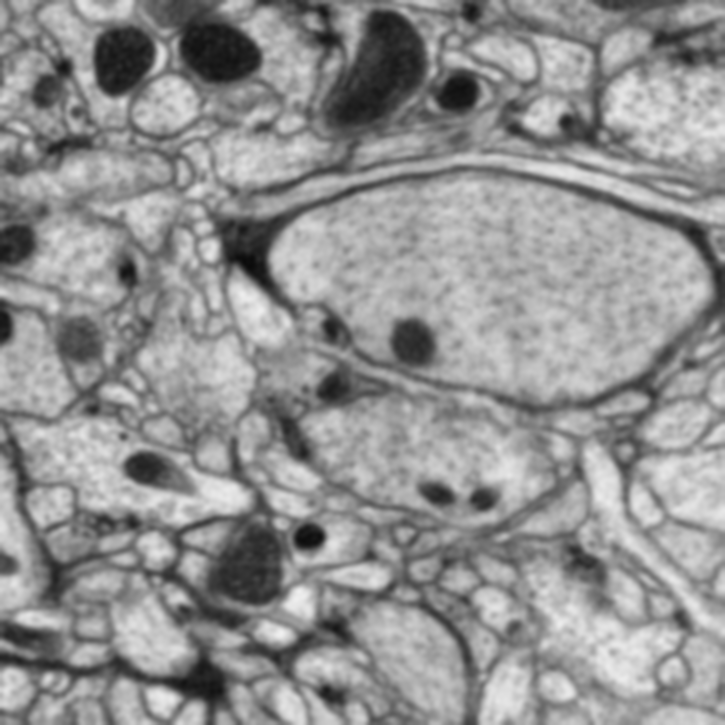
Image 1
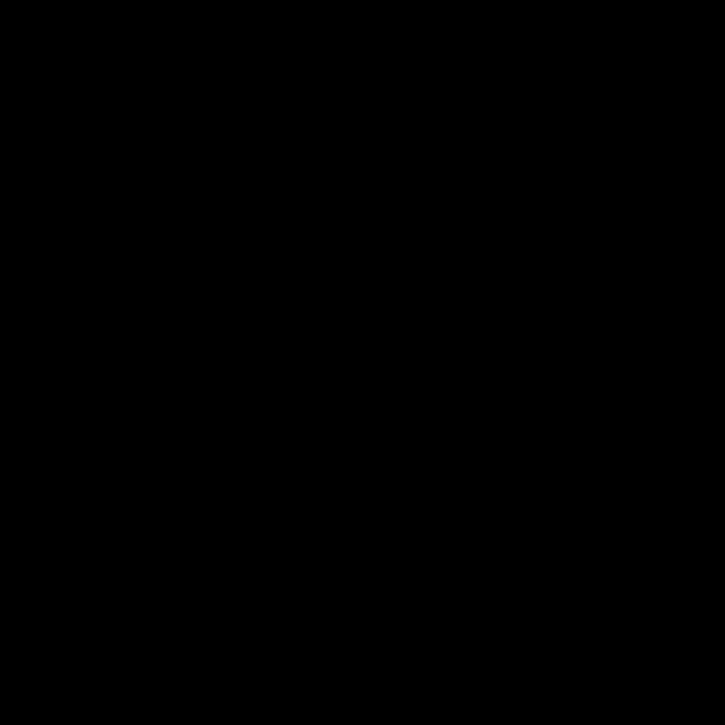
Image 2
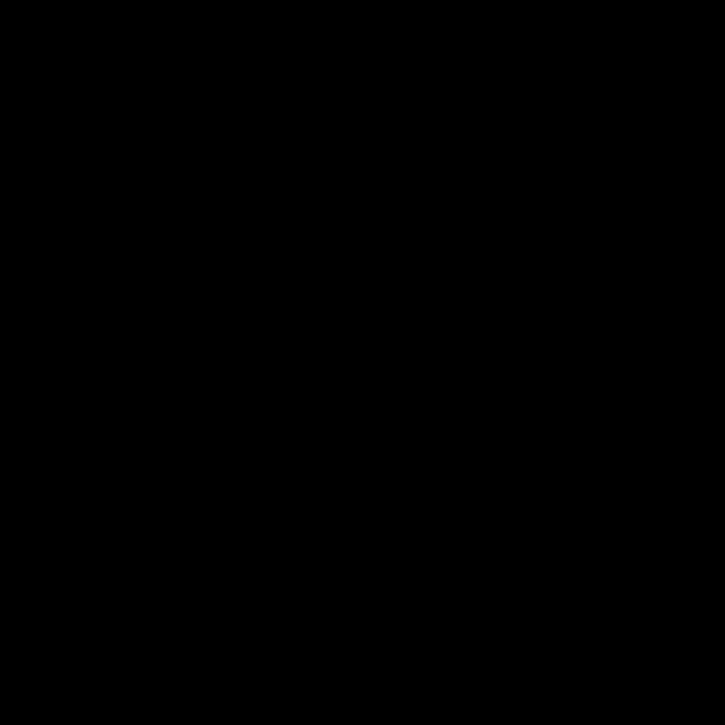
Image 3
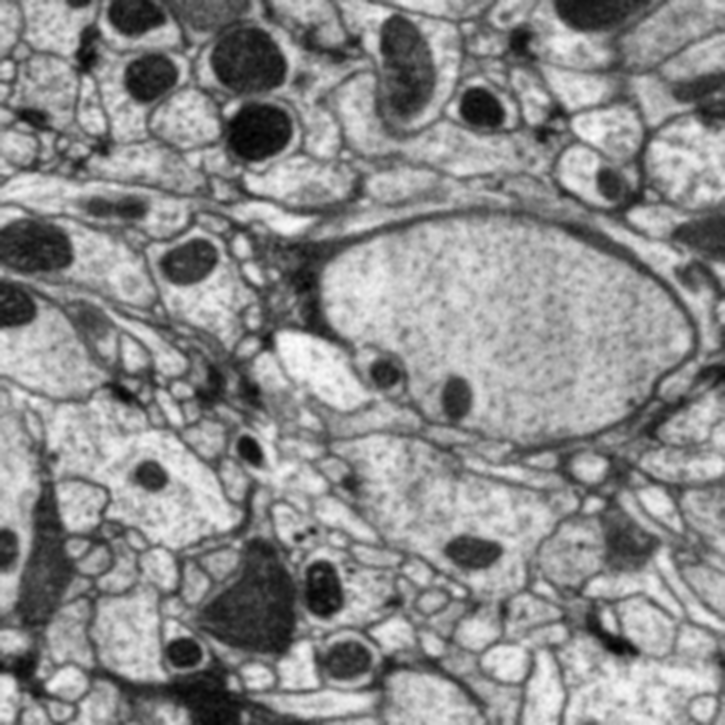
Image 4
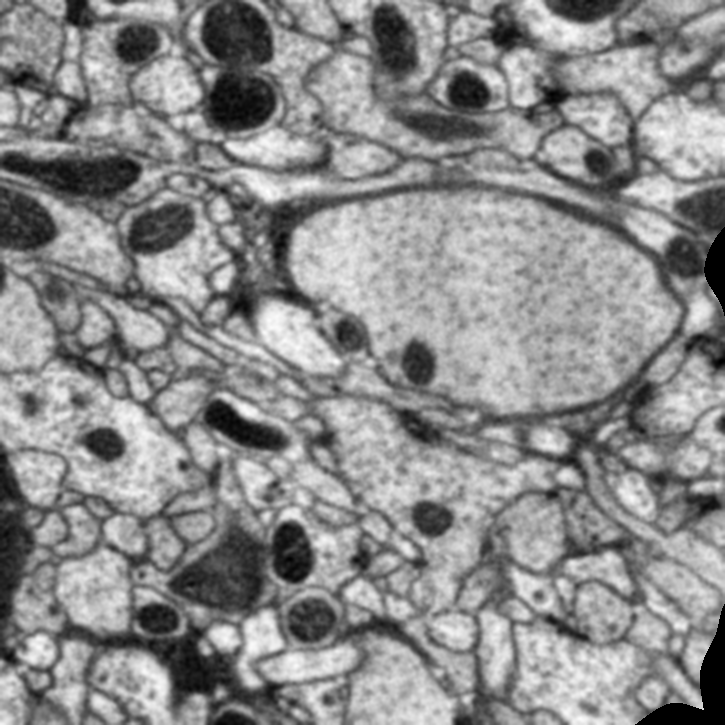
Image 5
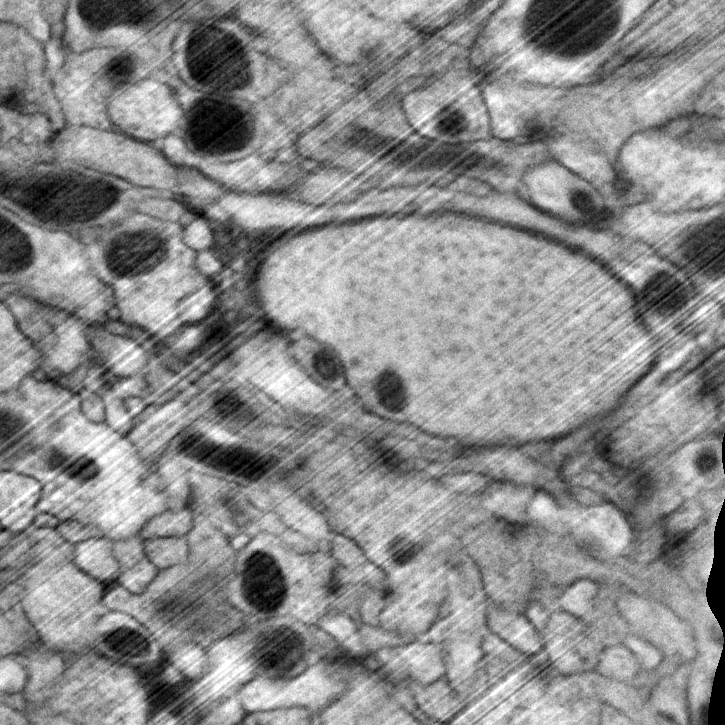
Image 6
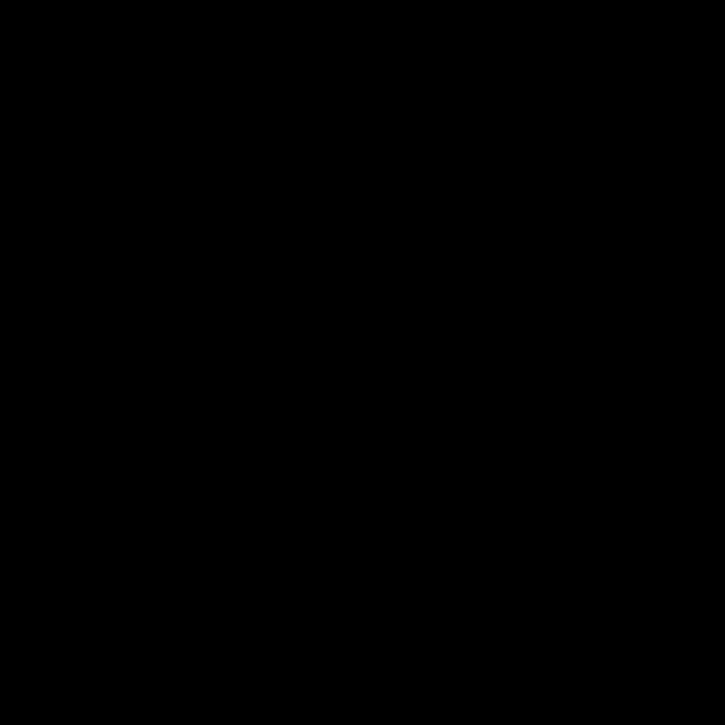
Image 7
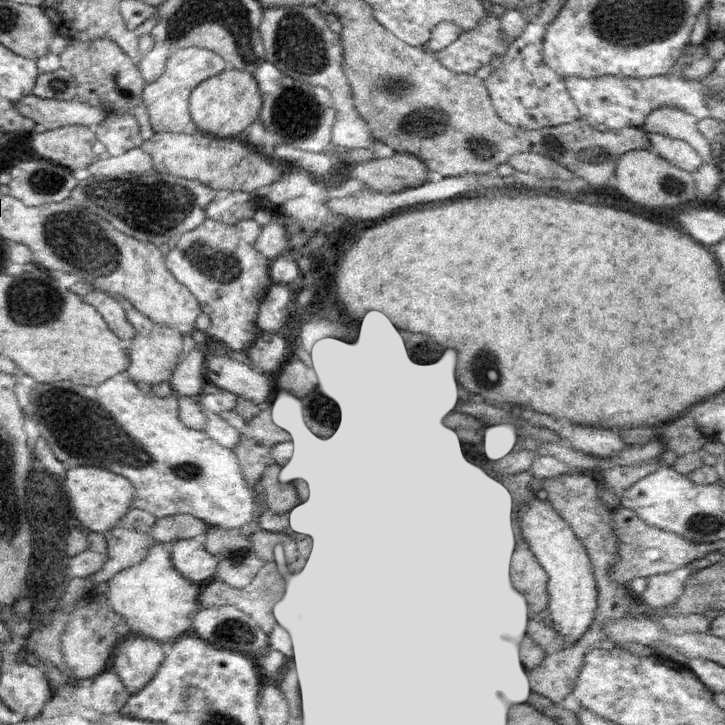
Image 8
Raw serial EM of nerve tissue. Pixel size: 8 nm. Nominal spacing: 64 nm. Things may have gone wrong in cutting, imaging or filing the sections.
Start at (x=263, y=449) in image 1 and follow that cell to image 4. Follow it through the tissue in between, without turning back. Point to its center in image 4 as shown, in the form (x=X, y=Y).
(x=333, y=513)

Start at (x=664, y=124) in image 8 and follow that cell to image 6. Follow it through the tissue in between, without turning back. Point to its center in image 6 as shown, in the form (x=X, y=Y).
(x=600, y=110)

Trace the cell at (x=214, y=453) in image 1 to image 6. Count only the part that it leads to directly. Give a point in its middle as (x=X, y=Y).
(x=174, y=476)

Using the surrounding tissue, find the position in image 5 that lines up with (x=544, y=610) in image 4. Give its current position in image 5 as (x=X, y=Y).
(x=502, y=582)

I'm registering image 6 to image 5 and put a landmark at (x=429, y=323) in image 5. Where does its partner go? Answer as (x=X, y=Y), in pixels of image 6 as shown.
(x=406, y=352)

